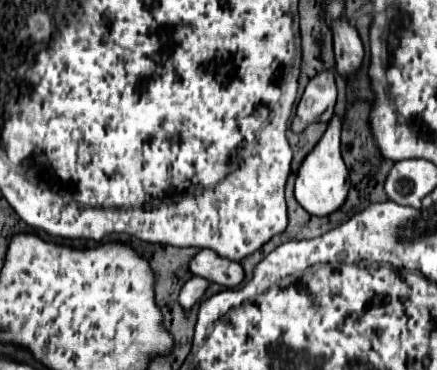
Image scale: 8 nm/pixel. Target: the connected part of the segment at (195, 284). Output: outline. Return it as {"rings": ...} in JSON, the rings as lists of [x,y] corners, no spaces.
{"rings":[[[192,277],[192,279],[182,287],[182,291],[180,291],[180,297],[178,297],[180,305],[190,305],[190,309],[192,309],[192,305],[196,305],[196,303],[202,299],[202,295],[204,295],[206,289],[208,289],[208,285],[210,285],[208,279]]]}

